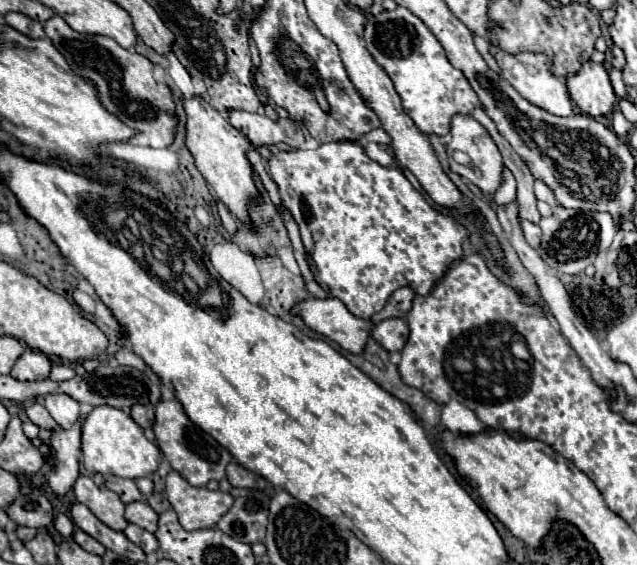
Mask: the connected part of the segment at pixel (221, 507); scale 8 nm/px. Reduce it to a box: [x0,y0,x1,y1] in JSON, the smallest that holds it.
[164,470,234,530]

